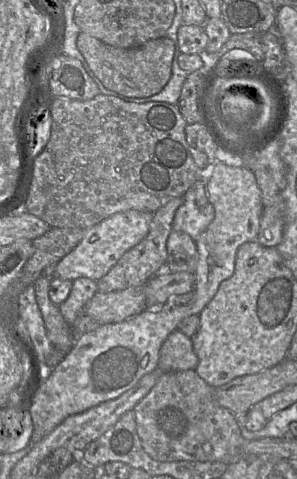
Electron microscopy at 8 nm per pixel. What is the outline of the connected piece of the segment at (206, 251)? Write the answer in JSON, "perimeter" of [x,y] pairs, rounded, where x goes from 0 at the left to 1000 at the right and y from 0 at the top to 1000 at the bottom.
{"perimeter":[[[727,338],[684,355],[700,415],[724,447],[697,478],[660,501],[670,539],[657,564],[653,639],[677,643],[714,626],[741,593],[788,572],[805,516],[865,501],[886,447],[879,397],[842,351]]]}

